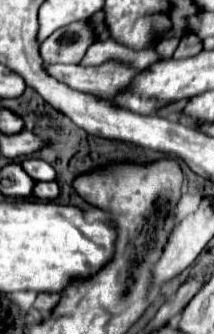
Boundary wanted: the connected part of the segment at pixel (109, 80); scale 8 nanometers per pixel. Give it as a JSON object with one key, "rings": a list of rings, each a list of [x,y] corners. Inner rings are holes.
{"rings":[[[112,61],[110,65],[102,65],[102,69],[82,65],[46,65],[44,69],[50,77],[84,93],[114,93],[114,89],[122,89],[122,85],[138,73],[124,65],[114,65]]]}

